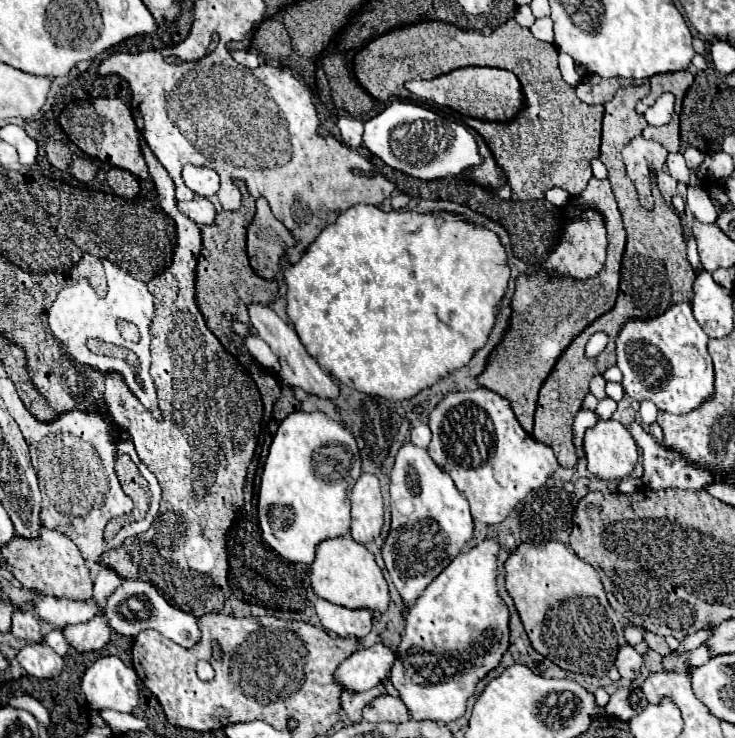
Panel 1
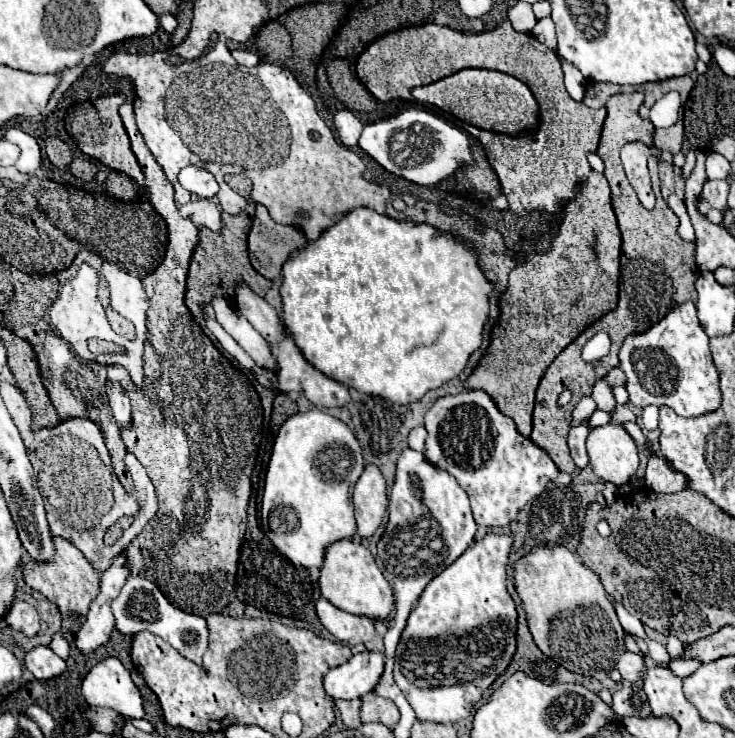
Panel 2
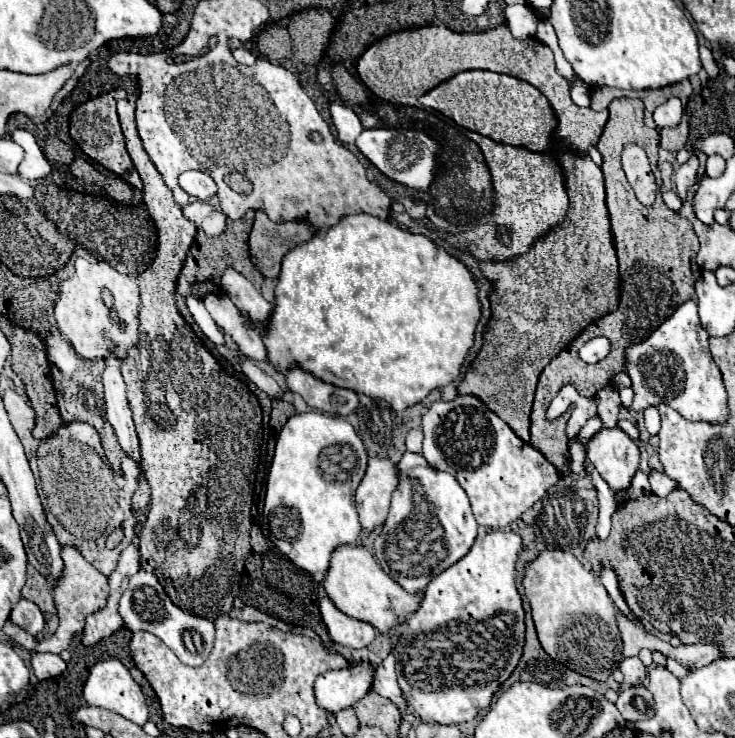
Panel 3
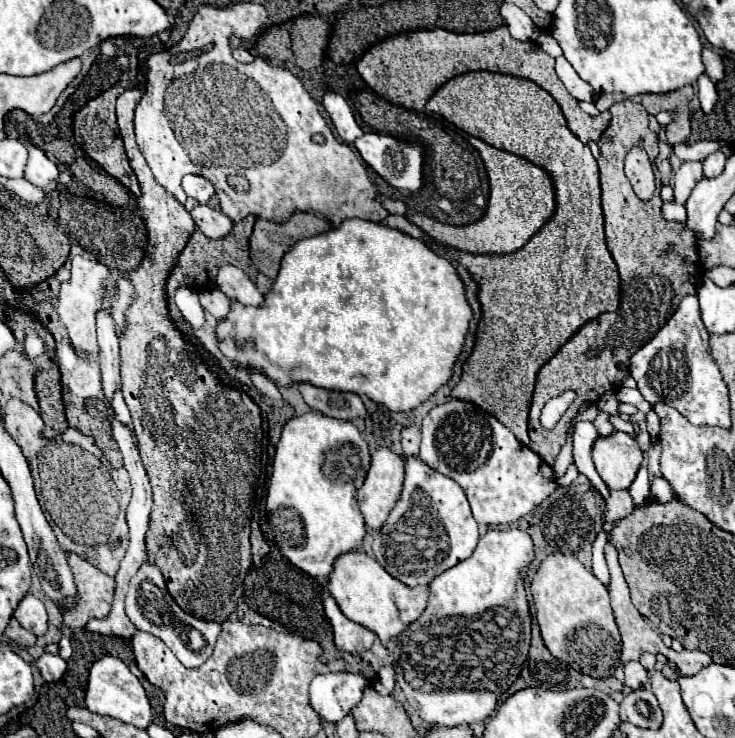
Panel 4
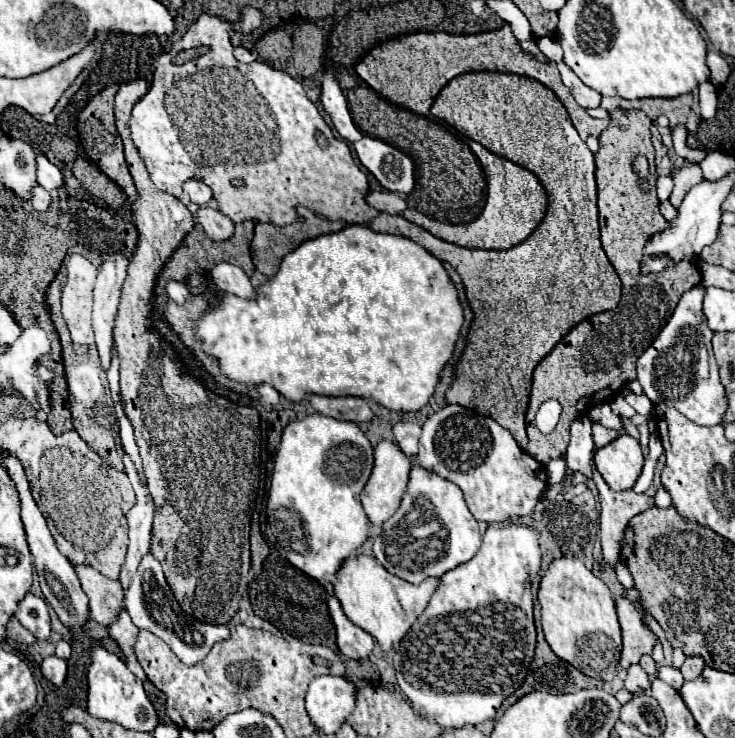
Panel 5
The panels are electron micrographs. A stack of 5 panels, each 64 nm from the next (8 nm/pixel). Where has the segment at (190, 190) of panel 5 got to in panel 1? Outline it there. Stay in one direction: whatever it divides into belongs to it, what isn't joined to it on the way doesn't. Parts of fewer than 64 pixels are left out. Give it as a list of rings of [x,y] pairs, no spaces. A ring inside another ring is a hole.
[[[188,164],[184,166],[182,170],[182,178],[186,182],[186,186],[196,192],[198,196],[204,196],[204,198],[210,198],[218,192],[220,188],[220,178],[218,174],[212,170],[212,168],[206,168],[206,166],[194,166],[194,164]]]

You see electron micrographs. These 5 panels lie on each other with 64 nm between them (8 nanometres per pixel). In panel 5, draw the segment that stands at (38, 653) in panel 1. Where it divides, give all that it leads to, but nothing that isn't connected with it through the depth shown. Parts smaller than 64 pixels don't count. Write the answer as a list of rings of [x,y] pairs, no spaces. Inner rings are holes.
[[[46,656],[46,658],[42,660],[40,668],[42,668],[44,678],[46,678],[48,682],[56,684],[56,686],[60,686],[60,684],[64,682],[64,678],[66,678],[66,660],[62,660],[62,658],[58,658],[58,656]]]

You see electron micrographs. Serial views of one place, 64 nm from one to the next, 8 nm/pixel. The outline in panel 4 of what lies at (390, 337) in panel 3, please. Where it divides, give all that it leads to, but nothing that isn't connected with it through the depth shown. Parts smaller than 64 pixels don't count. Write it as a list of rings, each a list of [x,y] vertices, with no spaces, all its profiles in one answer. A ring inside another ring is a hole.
[[[350,218],[350,220],[344,220],[340,224],[340,228],[322,232],[318,236],[312,236],[312,238],[306,238],[306,240],[300,240],[298,244],[294,244],[294,248],[288,250],[286,256],[282,258],[282,268],[278,272],[278,278],[274,282],[272,290],[266,296],[266,306],[250,308],[250,306],[242,306],[240,302],[232,302],[232,310],[230,310],[228,318],[224,322],[218,322],[216,336],[220,340],[222,352],[230,360],[238,362],[244,368],[254,368],[254,370],[266,374],[276,384],[290,386],[296,382],[310,382],[320,388],[368,396],[374,402],[386,404],[386,408],[392,412],[404,412],[404,410],[418,408],[440,386],[450,382],[452,372],[454,372],[454,362],[464,350],[464,340],[466,340],[472,316],[474,316],[474,312],[466,298],[466,286],[464,286],[456,266],[448,258],[436,254],[426,242],[412,238],[396,228],[388,228],[388,226],[384,226],[380,222],[372,222],[372,220]]]

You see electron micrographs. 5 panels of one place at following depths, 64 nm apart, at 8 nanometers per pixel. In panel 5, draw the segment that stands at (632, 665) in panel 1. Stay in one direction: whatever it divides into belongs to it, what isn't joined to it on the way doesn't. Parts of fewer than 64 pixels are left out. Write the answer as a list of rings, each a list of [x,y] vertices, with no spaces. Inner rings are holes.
[[[632,664],[628,670],[628,676],[626,676],[626,690],[630,690],[632,694],[640,694],[640,692],[648,692],[650,690],[650,680],[648,680],[648,674],[640,668],[640,664]]]

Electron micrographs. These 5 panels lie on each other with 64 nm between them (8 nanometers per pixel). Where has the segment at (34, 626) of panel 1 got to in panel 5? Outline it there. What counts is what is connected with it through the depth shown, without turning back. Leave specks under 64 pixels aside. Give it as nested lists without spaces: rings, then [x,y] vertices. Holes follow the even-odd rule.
[[[26,594],[24,600],[18,604],[18,610],[14,616],[38,640],[46,640],[50,636],[50,616],[48,616],[48,604],[44,602],[44,598]]]

